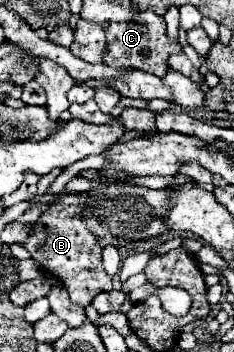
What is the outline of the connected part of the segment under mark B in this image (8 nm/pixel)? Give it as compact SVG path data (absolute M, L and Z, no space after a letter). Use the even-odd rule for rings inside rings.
M50 208L40 214L32 226L32 234L22 246L30 252L30 258L40 264L42 272L56 278L68 290L70 300L80 306L88 306L98 292L114 288L112 276L108 276L102 266L100 240L88 230L84 216L70 216L66 210Z

